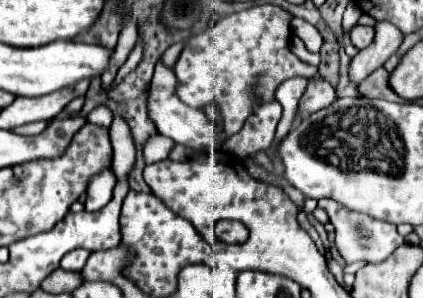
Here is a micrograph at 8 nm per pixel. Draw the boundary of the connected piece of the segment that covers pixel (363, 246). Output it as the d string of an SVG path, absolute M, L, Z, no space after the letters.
M319 200L319 206L329 214L331 224L335 226L335 246L339 250L339 254L343 256L343 260L347 264L357 262L357 260L367 260L367 262L381 262L385 260L397 246L401 246L405 240L403 236L399 236L395 224L383 222L383 220L375 220L369 218L365 214L357 214L347 210L345 206L341 206L335 200Z

